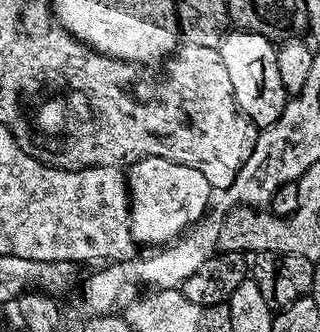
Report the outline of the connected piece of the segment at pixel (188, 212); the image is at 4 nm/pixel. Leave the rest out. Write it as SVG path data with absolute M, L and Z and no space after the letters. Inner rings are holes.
M148 156L127 168L130 232L138 245L165 246L177 240L211 204L207 178L191 166L171 162L167 158Z

